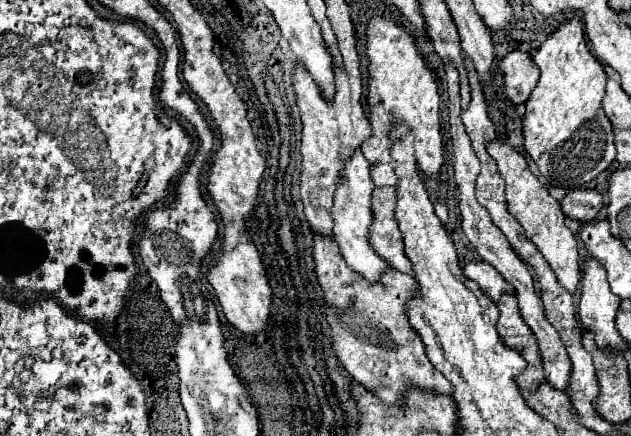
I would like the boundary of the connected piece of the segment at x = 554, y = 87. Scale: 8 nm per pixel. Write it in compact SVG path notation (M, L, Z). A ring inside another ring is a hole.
M575 17L563 23L535 53L539 81L525 101L523 137L525 151L537 163L541 177L551 187L577 189L593 181L615 159L611 121L601 109L607 75L591 55L583 25Z

